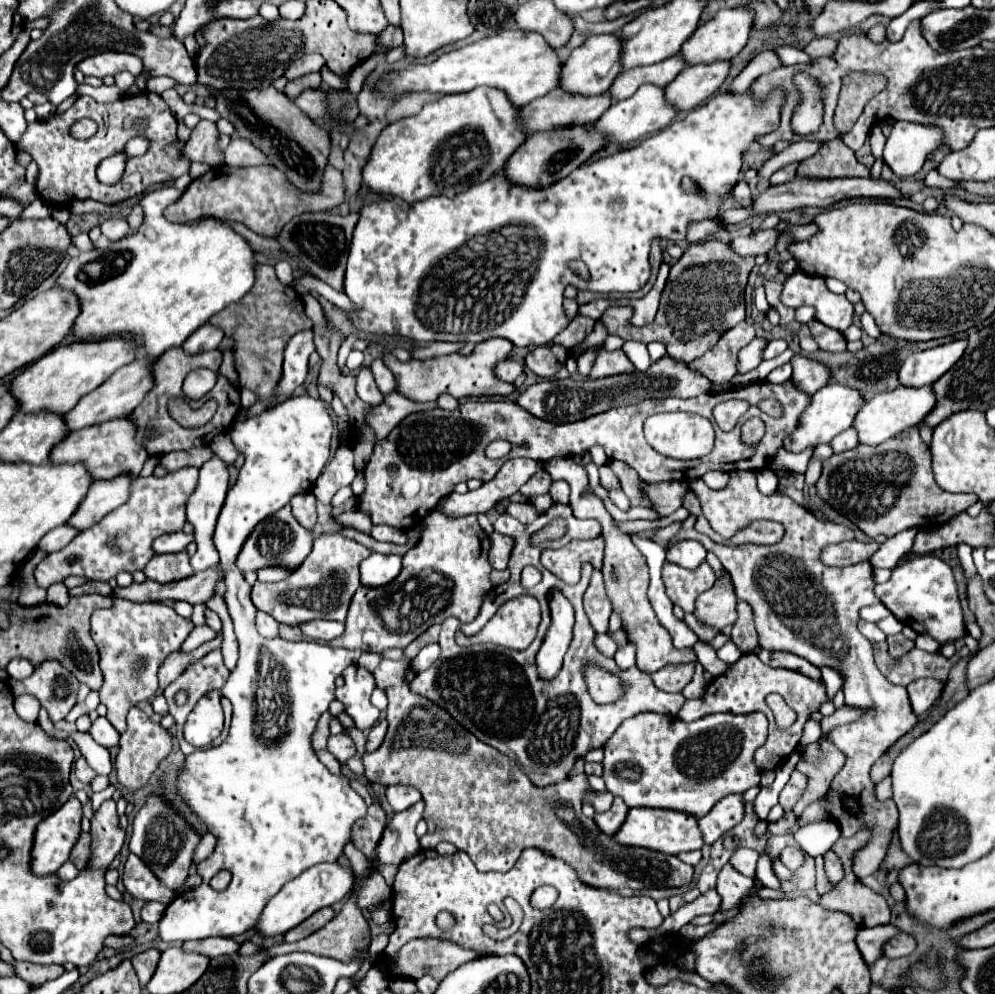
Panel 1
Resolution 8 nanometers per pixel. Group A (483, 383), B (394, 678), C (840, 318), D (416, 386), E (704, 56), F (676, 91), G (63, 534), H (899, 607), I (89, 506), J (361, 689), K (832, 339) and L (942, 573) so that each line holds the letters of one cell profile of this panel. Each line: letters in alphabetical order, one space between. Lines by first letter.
A D
B
C
E
F
G
H L
I
J
K

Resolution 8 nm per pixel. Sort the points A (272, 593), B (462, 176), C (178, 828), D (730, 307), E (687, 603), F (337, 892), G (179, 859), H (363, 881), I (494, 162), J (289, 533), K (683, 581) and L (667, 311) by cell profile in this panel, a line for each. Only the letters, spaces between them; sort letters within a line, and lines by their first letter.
A
B I
C G
D L
E K
F
H
J

